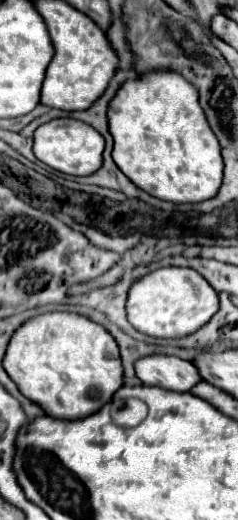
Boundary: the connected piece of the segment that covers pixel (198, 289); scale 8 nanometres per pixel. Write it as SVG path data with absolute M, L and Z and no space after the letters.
M162 267L134 281L134 285L128 289L126 309L128 321L138 331L152 337L174 339L194 333L204 323L208 323L210 317L218 311L218 295L214 287L194 269Z

